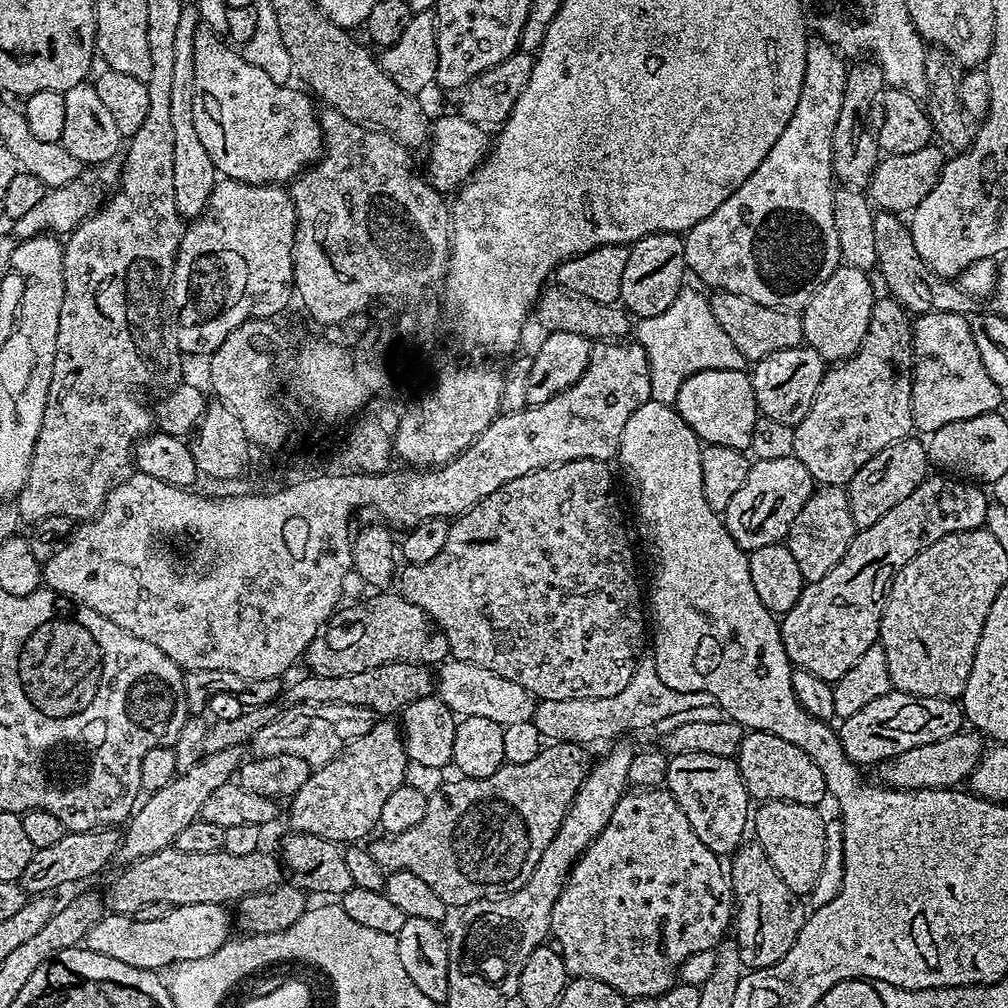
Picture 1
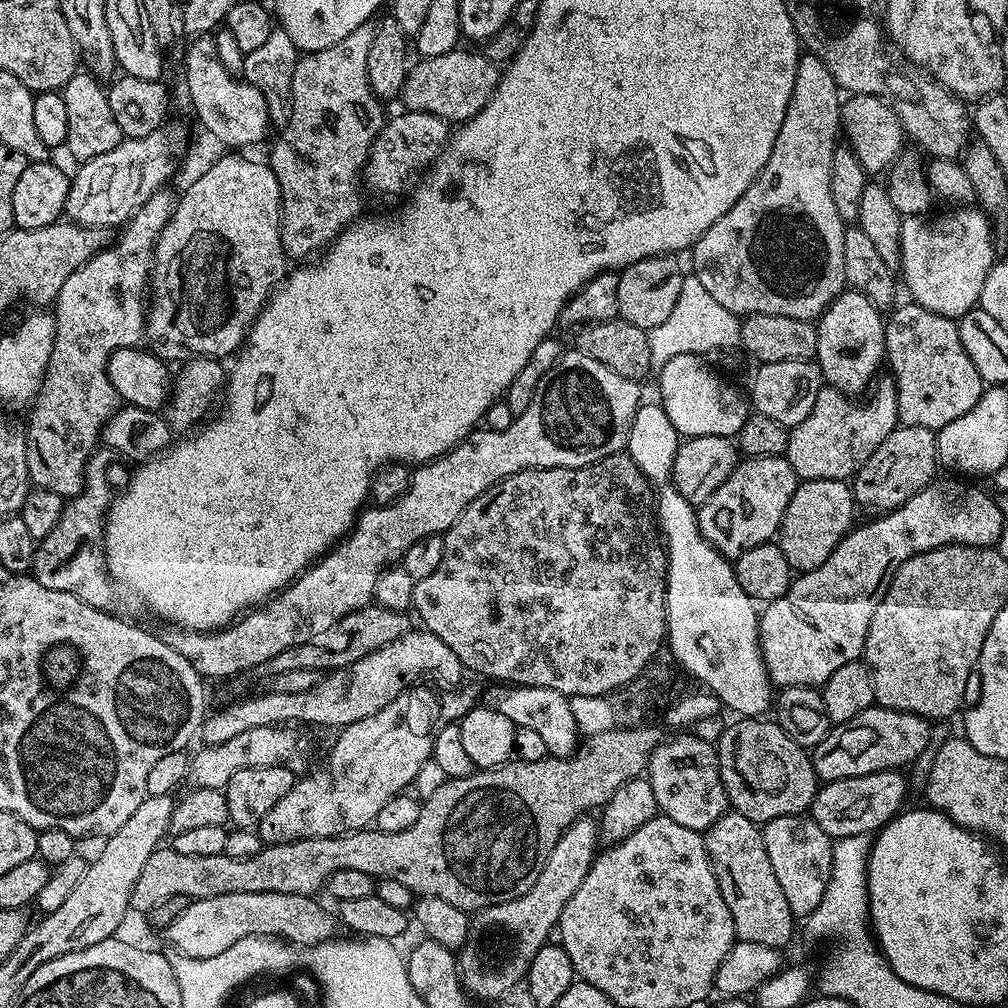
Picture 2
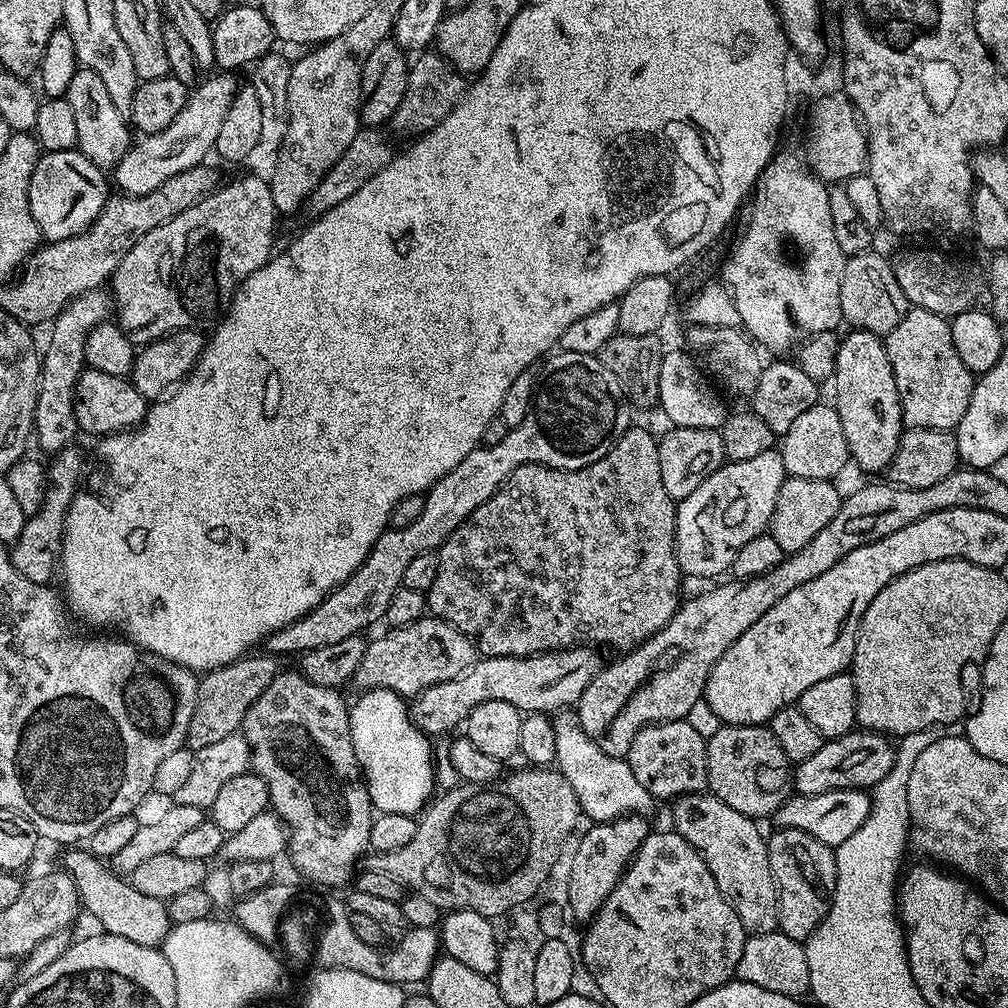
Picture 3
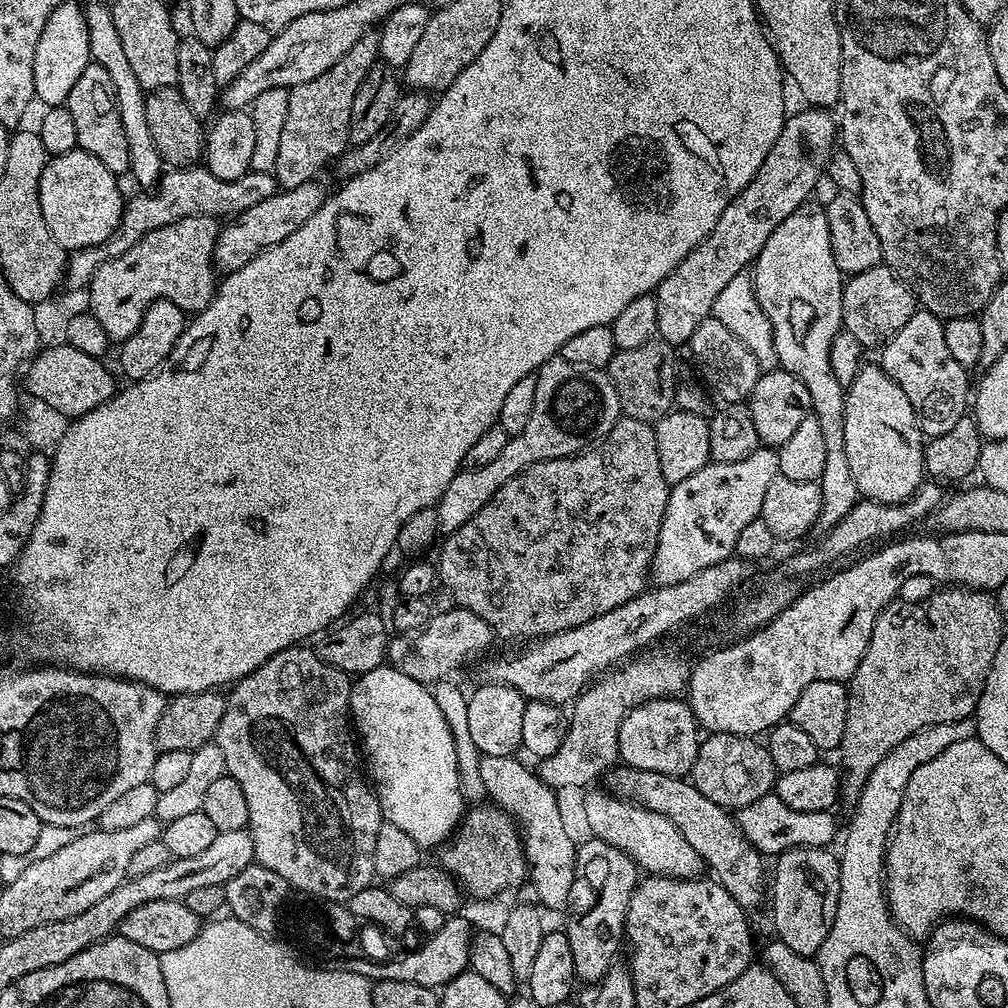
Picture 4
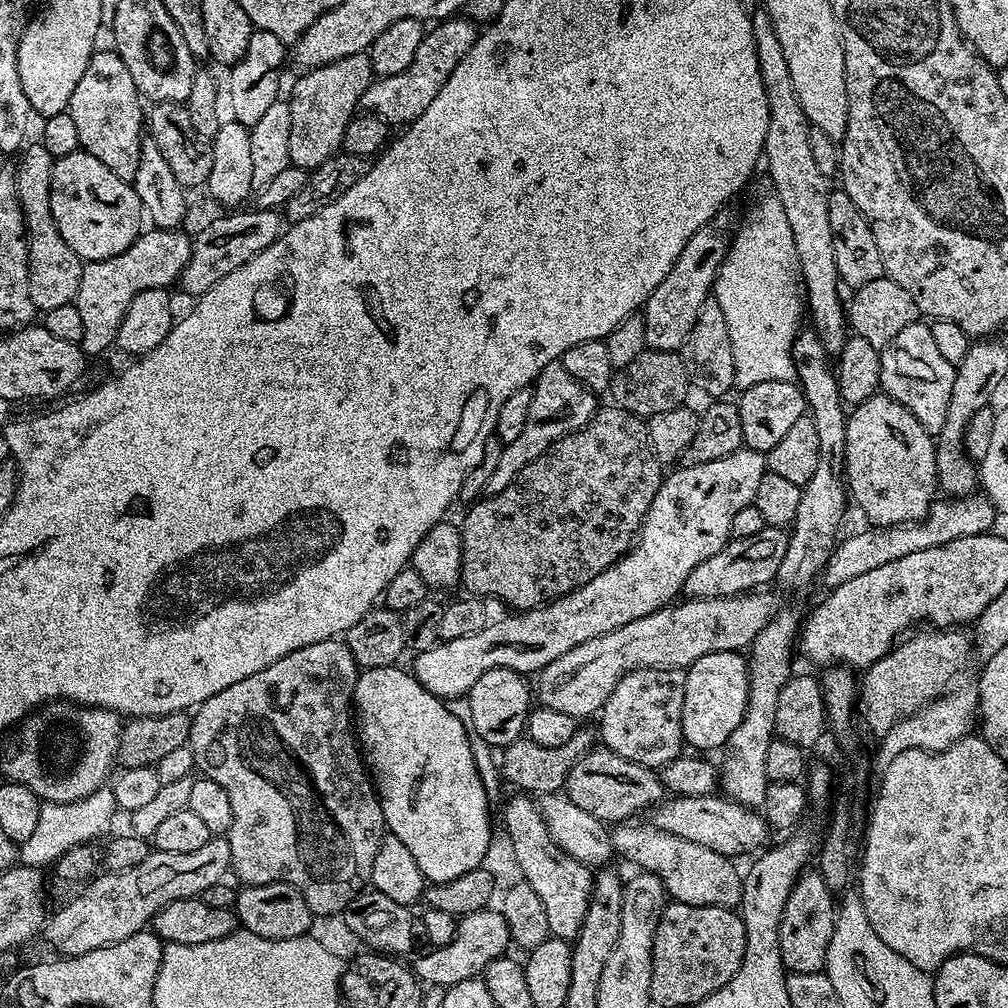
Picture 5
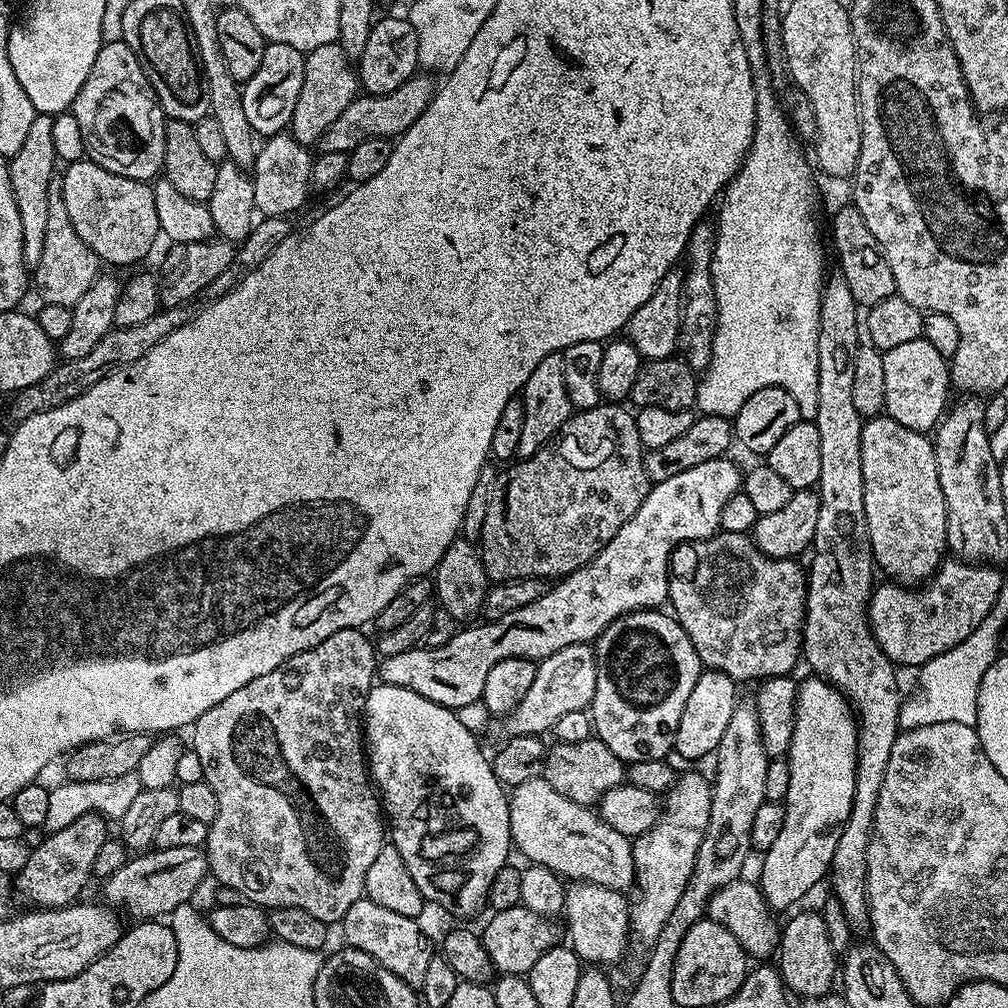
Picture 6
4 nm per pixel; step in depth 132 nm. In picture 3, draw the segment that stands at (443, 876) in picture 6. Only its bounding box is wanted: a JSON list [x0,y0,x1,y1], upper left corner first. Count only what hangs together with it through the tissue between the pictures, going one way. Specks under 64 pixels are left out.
[348,688,437,816]

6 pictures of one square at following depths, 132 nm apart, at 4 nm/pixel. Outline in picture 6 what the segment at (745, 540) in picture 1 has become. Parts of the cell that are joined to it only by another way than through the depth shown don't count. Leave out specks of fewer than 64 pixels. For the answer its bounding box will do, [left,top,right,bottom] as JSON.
[378,458,742,710]

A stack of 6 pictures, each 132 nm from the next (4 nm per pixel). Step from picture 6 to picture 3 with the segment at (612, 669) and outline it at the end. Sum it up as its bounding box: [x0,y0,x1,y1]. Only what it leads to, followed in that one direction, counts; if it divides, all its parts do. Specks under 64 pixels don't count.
[626,719,708,801]

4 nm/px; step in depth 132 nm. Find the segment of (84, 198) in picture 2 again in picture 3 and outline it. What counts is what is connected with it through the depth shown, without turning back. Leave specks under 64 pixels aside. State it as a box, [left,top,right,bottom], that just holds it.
[112,72,238,196]

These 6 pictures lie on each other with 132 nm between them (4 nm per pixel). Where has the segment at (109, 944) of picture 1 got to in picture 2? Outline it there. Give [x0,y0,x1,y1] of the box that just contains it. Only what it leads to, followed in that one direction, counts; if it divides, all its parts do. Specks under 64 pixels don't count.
[166,894,338,958]

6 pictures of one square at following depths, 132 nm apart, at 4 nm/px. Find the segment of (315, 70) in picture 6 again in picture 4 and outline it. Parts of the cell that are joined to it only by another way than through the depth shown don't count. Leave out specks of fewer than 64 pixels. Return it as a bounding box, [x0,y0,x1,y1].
[274,30,380,189]

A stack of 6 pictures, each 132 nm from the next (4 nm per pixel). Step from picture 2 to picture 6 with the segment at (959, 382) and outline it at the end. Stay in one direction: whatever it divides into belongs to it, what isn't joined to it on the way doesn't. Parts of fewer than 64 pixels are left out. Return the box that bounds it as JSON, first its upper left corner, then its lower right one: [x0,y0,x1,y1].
[882,338,950,433]

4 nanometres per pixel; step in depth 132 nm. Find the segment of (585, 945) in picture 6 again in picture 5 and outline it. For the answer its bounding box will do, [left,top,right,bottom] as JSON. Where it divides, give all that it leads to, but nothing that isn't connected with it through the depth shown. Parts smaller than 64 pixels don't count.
[504,794,593,941]

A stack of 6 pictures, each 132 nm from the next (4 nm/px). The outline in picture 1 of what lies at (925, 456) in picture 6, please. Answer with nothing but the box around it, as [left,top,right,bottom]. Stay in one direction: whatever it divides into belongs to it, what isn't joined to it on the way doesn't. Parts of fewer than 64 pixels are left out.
[802,264,877,362]

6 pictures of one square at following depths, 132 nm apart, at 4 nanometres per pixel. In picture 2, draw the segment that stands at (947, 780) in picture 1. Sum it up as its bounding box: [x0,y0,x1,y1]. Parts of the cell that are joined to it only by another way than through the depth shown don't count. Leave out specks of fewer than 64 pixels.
[810,770,908,841]

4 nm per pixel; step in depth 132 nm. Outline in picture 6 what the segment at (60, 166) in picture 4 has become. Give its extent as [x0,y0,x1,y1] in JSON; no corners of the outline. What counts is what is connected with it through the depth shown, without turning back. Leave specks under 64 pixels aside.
[59,158,161,265]

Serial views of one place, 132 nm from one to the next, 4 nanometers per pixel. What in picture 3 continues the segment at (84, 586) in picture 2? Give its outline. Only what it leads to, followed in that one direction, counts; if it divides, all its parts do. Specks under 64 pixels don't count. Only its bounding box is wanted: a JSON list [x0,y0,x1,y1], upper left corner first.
[10,446,84,585]

